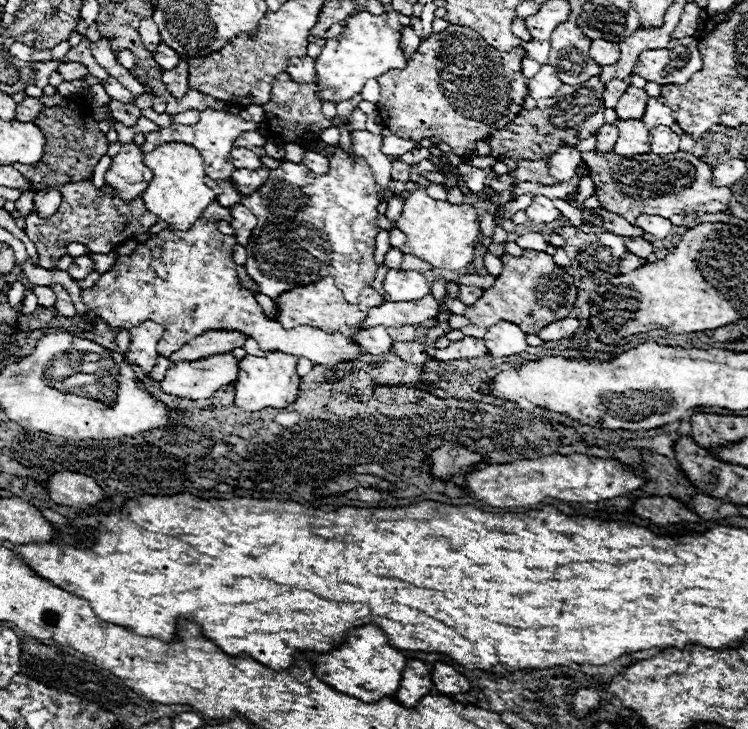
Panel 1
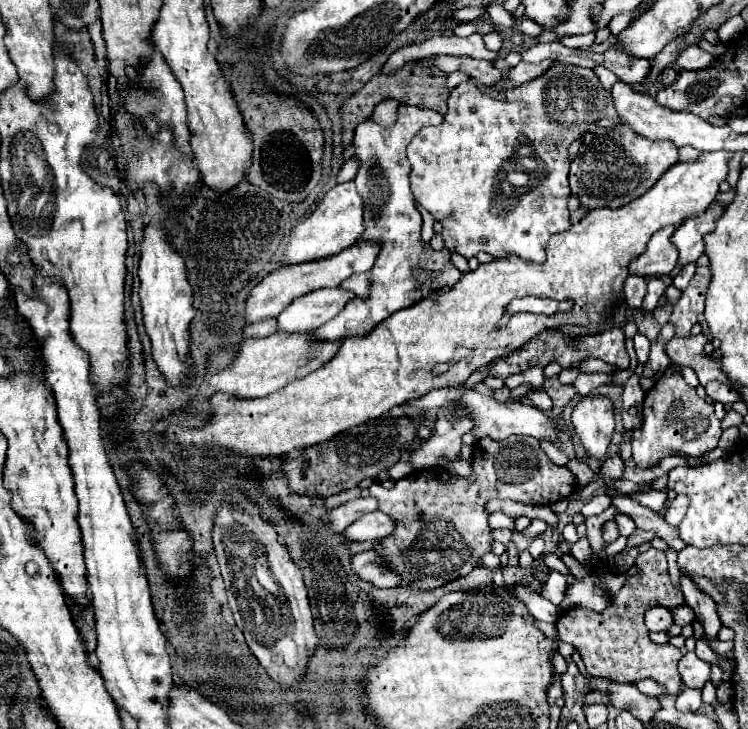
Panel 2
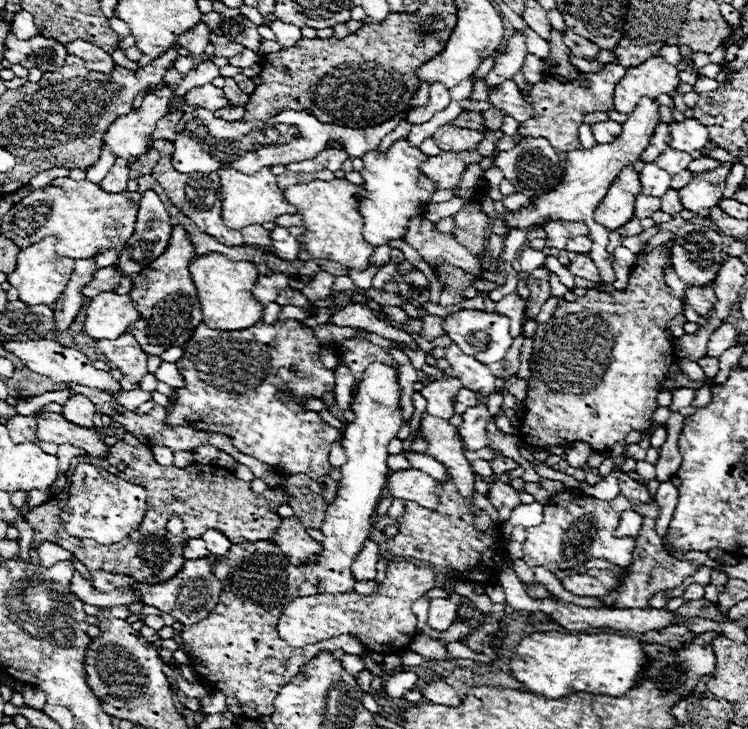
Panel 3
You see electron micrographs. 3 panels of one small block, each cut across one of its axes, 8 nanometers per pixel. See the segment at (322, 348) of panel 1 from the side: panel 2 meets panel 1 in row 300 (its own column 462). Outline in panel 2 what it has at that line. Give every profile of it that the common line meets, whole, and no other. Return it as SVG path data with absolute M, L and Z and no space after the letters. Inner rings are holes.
M556 62L546 74L542 74L536 80L530 80L518 88L506 90L508 100L506 102L496 102L490 96L484 96L478 86L468 80L462 82L460 86L456 86L448 98L448 112L444 118L444 124L440 126L428 126L424 130L420 130L420 134L416 134L416 138L410 142L408 146L408 160L412 164L412 174L410 174L410 184L412 184L412 192L416 202L426 208L442 226L442 240L444 240L444 248L450 252L456 252L464 258L472 258L478 252L488 252L494 258L502 258L508 252L524 258L524 260L532 260L532 262L544 262L546 260L546 244L550 240L552 234L560 232L560 230L568 230L570 228L570 212L568 212L568 196L570 196L570 188L568 188L568 146L586 130L590 130L596 120L604 118L604 108L606 108L606 92L602 88L602 84L598 82L598 76L594 74L594 70L588 68L578 68L578 66L568 66L562 62Z

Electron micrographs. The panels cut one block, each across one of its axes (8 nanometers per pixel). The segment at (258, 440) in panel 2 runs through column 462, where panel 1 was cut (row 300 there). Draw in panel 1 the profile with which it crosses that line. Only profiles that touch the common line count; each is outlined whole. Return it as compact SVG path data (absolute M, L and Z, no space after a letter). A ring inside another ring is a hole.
M322 278L316 284L308 284L308 286L300 286L298 290L288 290L286 294L280 294L276 298L278 304L278 322L284 328L294 328L294 326L314 326L320 328L324 332L338 332L338 330L346 330L346 328L354 328L358 326L366 314L368 308L382 304L384 300L380 298L380 294L376 294L372 288L366 288L360 296L360 300L356 304L348 304L342 296L342 292L334 286L332 278Z

